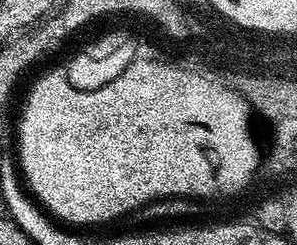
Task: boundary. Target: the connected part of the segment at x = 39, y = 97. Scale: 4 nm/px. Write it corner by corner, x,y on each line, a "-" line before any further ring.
134,59
131,64
126,67
122,74
116,75
115,79
111,80
111,83
107,83
106,86
100,87
99,90
95,91
79,91
68,82
66,74
59,71
59,73
45,73
37,82
33,85
33,90
29,93
29,98
25,101
25,110
21,113
21,126
17,129
17,149
21,152
19,154
19,169
23,174
24,184
27,186
28,192
32,194
34,198
58,222
67,223
65,221
70,221
70,226
79,227
75,225
97,225
100,221
113,221
116,217
121,217
124,213
129,213
132,211
137,211
141,209
142,206
149,204
149,202
154,202
158,199
166,197
186,197
190,199
198,199
197,197
229,197
232,193
237,193
240,189
245,189
249,185
249,180
257,173
257,164
261,165
263,161
263,153
257,150
257,141
253,138
253,125
249,122
249,113
251,115
251,106
244,100
236,91
229,89
227,86
223,85
220,80
214,79
212,76
206,75
204,73
197,73
195,70
187,70
177,63
170,62
151,62
148,59

